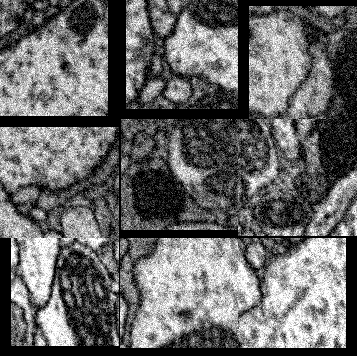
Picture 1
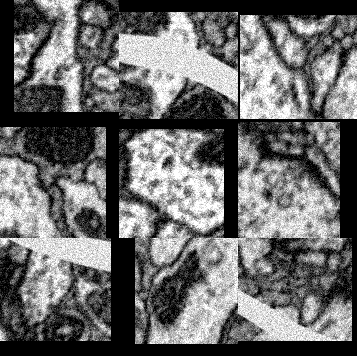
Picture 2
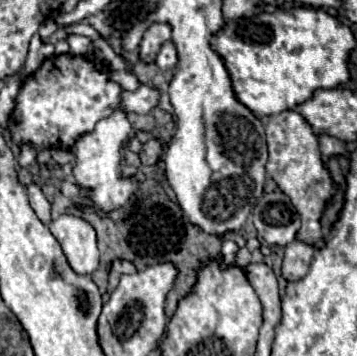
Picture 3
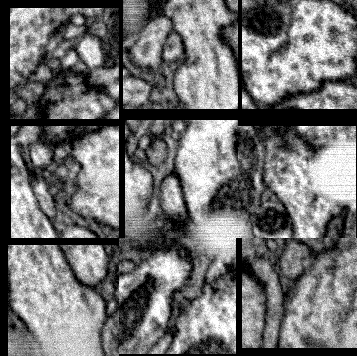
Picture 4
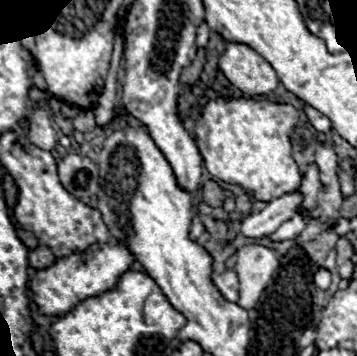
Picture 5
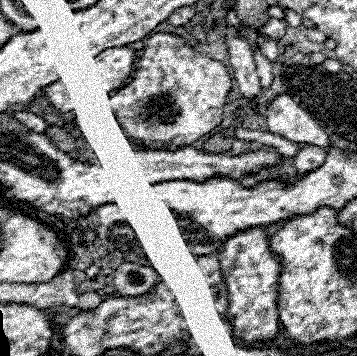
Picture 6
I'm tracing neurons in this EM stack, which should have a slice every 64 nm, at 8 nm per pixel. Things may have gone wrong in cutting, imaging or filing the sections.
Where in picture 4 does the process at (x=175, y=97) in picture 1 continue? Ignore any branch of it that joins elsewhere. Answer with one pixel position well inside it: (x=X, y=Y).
(x=128, y=91)

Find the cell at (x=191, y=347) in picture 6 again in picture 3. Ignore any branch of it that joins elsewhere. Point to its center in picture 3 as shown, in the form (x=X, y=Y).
(x=329, y=147)

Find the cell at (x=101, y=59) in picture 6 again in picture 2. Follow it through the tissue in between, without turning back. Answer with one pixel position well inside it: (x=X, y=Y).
(x=165, y=243)

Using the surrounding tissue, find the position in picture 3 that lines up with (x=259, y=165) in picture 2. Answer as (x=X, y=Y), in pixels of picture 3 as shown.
(x=83, y=54)

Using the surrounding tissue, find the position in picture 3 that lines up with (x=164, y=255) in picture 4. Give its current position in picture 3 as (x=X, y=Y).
(x=167, y=257)

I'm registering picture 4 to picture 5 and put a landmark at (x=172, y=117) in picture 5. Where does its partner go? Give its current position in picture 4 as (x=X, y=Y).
(x=167, y=237)

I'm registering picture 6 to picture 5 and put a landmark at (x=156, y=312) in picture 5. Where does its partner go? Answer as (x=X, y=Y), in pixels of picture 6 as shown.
(x=315, y=230)

